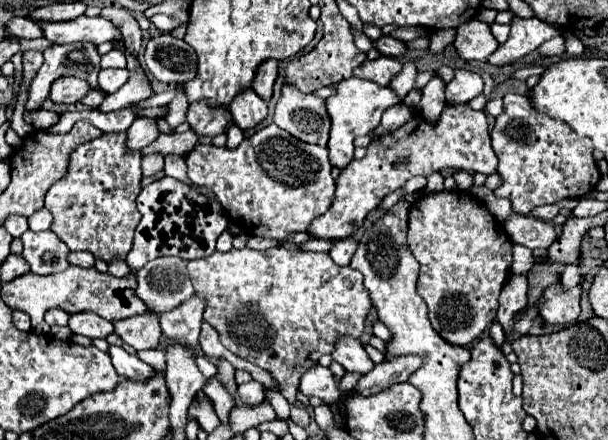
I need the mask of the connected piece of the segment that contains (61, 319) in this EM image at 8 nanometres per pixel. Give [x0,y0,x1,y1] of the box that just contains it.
[44,309,68,325]

